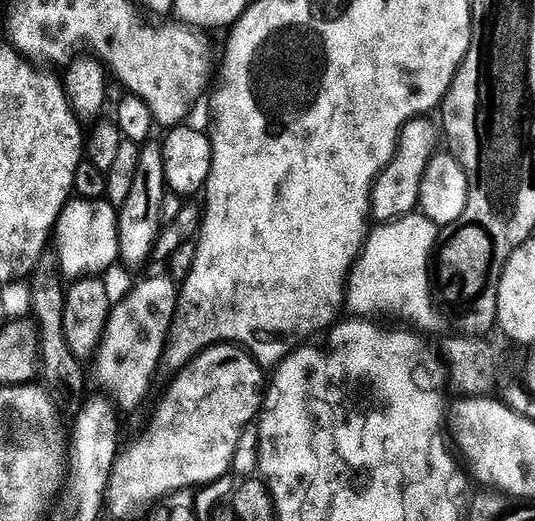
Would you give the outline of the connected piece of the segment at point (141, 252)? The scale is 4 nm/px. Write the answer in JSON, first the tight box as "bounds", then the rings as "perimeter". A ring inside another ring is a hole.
{"bounds":[117,140,167,266],"perimeter":[[[150,140],[141,146],[141,155],[139,156],[139,166],[135,173],[135,180],[131,187],[130,195],[127,197],[127,202],[119,209],[117,216],[117,227],[119,228],[119,248],[121,249],[120,261],[122,263],[126,262],[129,266],[141,266],[144,264],[145,260],[152,256],[153,250],[155,254],[155,247],[158,245],[161,231],[163,229],[163,221],[161,222],[161,213],[165,210],[165,194],[167,195],[167,187],[165,185],[165,173],[163,172],[163,152],[161,151],[162,143],[157,140]]]}

